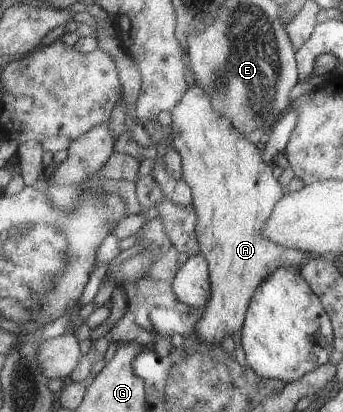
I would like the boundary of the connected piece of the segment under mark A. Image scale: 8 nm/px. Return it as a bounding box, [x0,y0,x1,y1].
[170,80,307,345]

